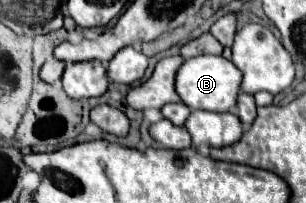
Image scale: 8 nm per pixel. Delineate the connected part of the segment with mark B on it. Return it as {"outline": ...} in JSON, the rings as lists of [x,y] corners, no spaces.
{"outline":[[[195,56],[185,60],[185,64],[177,72],[175,88],[181,100],[193,108],[193,110],[211,110],[211,112],[231,112],[237,106],[237,96],[239,96],[239,80],[243,80],[243,74],[239,68],[231,64],[231,60],[223,56]]]}

